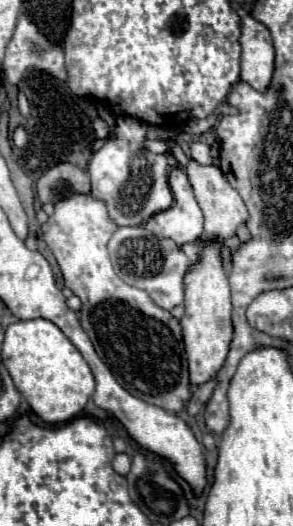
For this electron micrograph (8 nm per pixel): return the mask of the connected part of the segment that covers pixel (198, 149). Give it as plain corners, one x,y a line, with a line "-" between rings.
192,143
190,146
190,159
200,163
200,165
214,165
218,167
218,159
210,155
210,147
206,143

